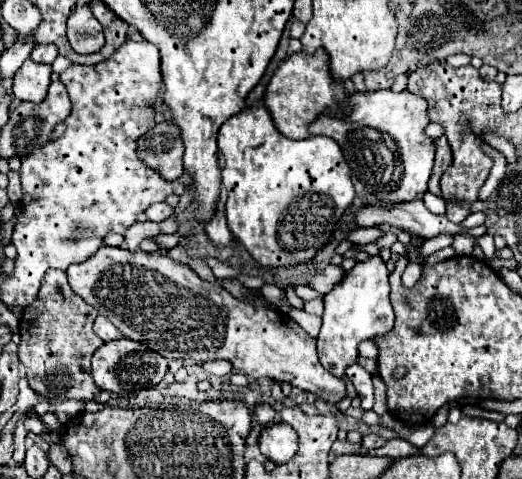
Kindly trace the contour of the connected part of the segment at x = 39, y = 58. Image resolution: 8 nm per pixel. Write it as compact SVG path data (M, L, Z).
M36 44L30 58L34 62L42 62L42 64L52 64L58 56L58 48L54 44Z

